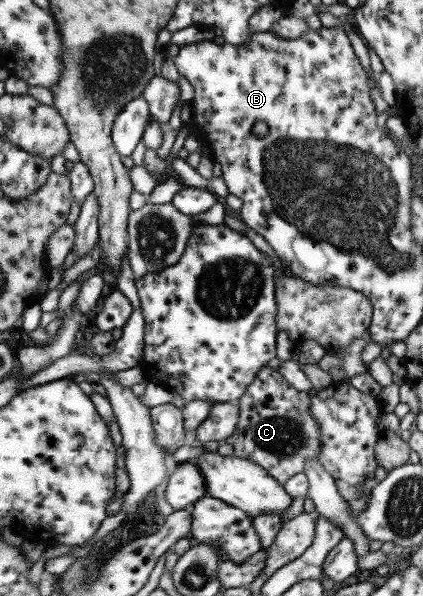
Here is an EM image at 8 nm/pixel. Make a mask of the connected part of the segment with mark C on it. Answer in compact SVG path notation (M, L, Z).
M265 367L258 373L256 380L241 396L240 422L234 434L224 440L235 448L235 455L240 458L258 463L269 470L274 478L277 478L284 486L295 474L304 473L308 459L319 460L321 452L321 428L319 422L313 417L311 398L314 391L300 392L289 380L278 372L278 369Z

